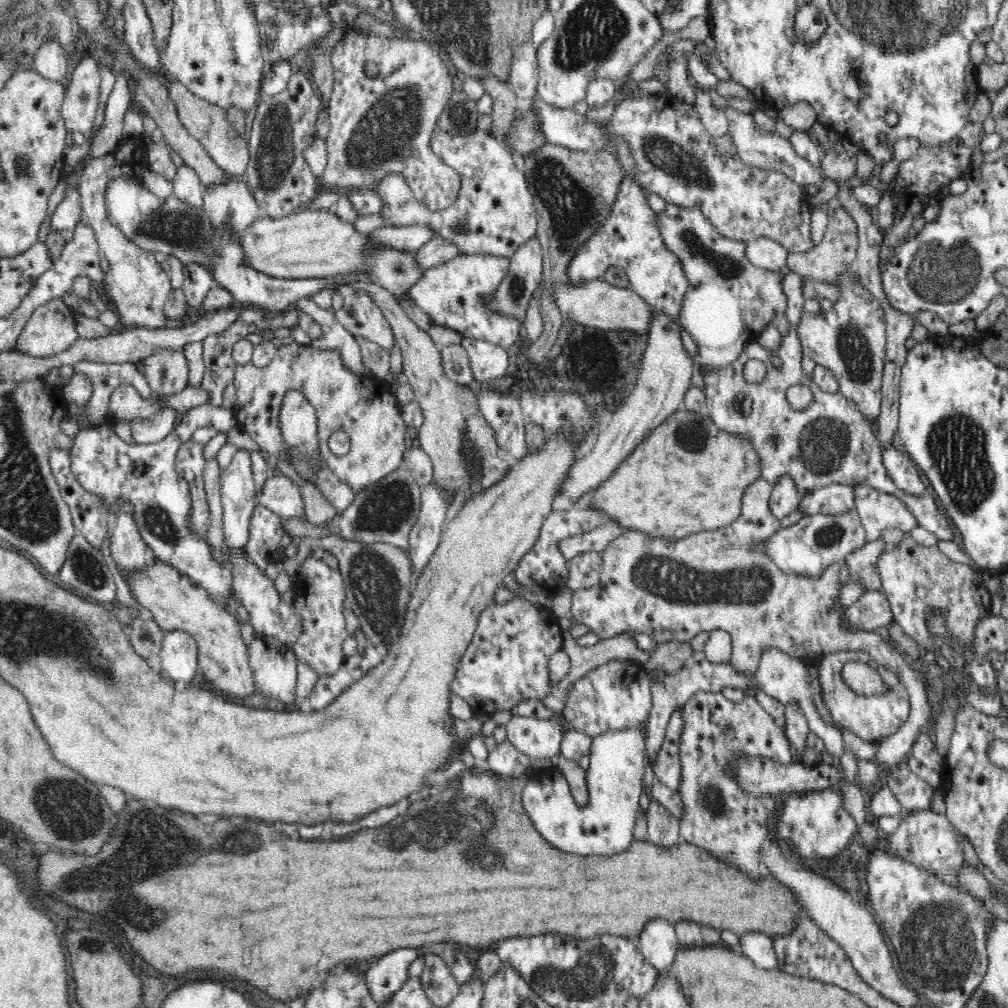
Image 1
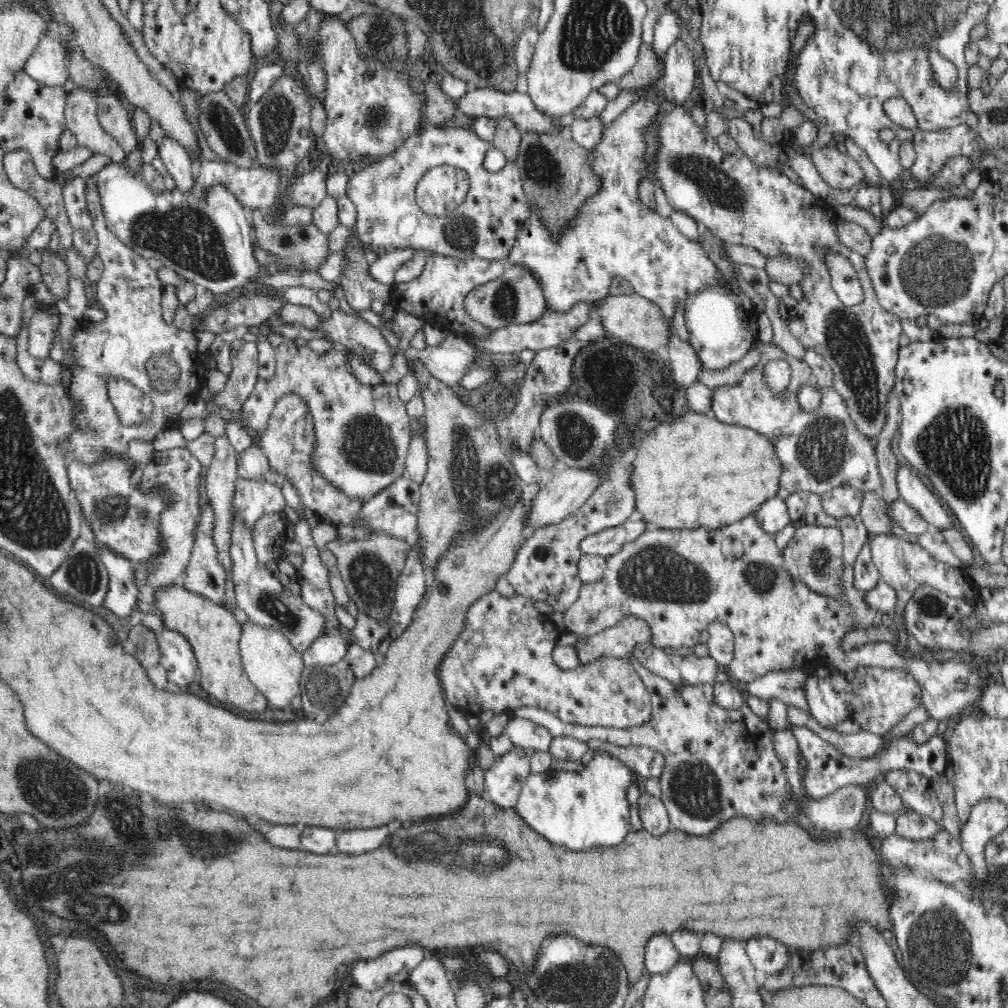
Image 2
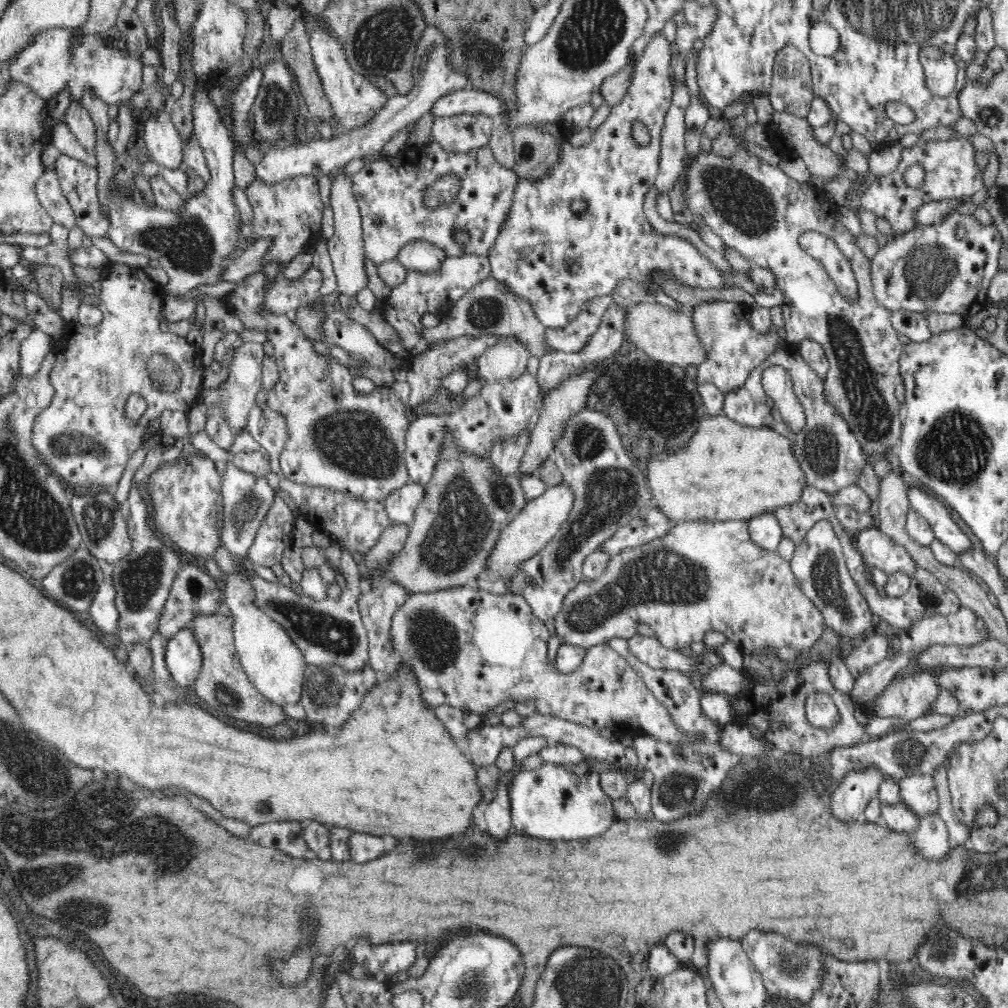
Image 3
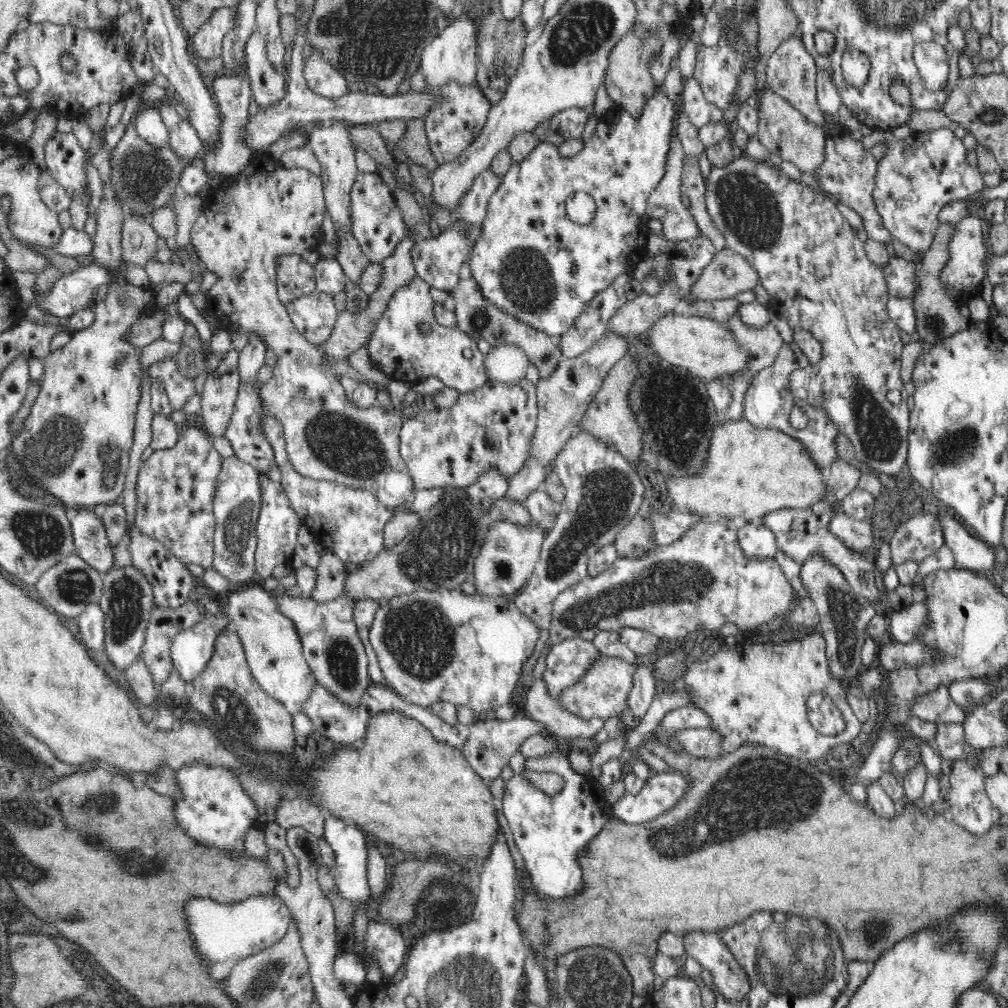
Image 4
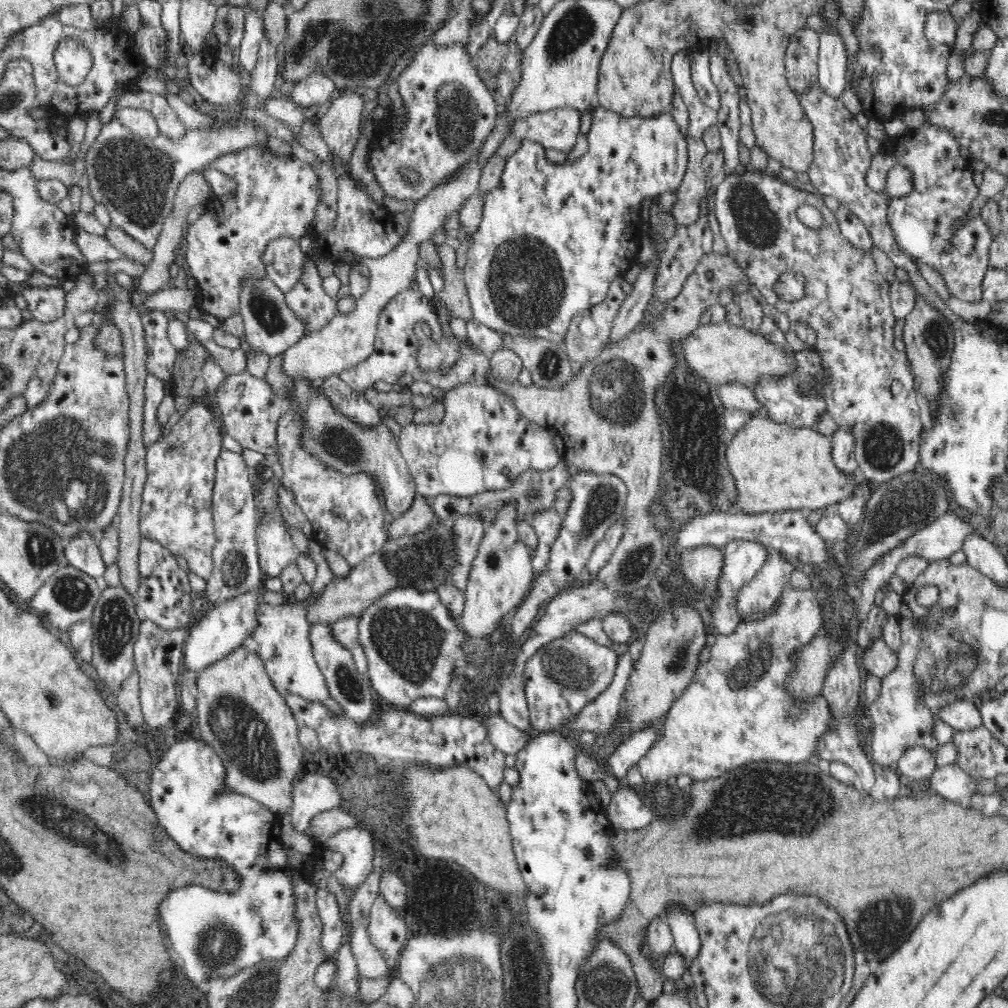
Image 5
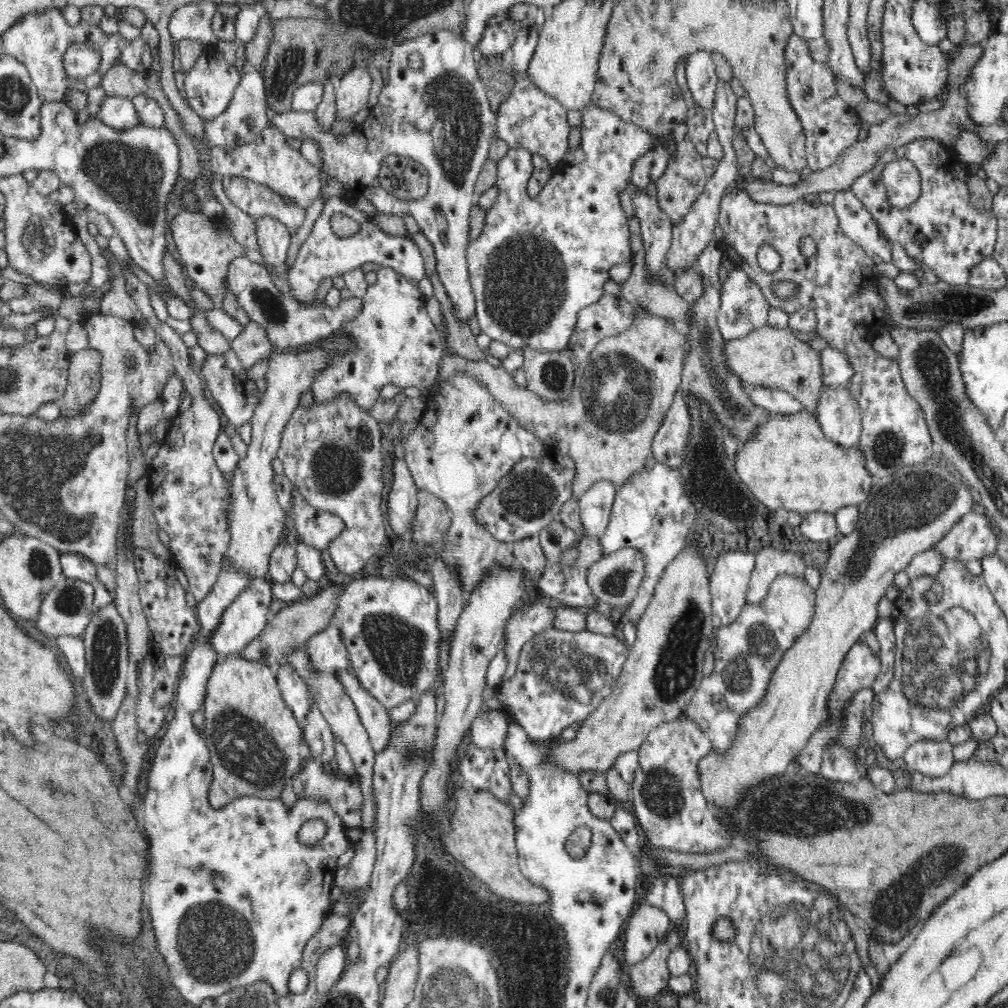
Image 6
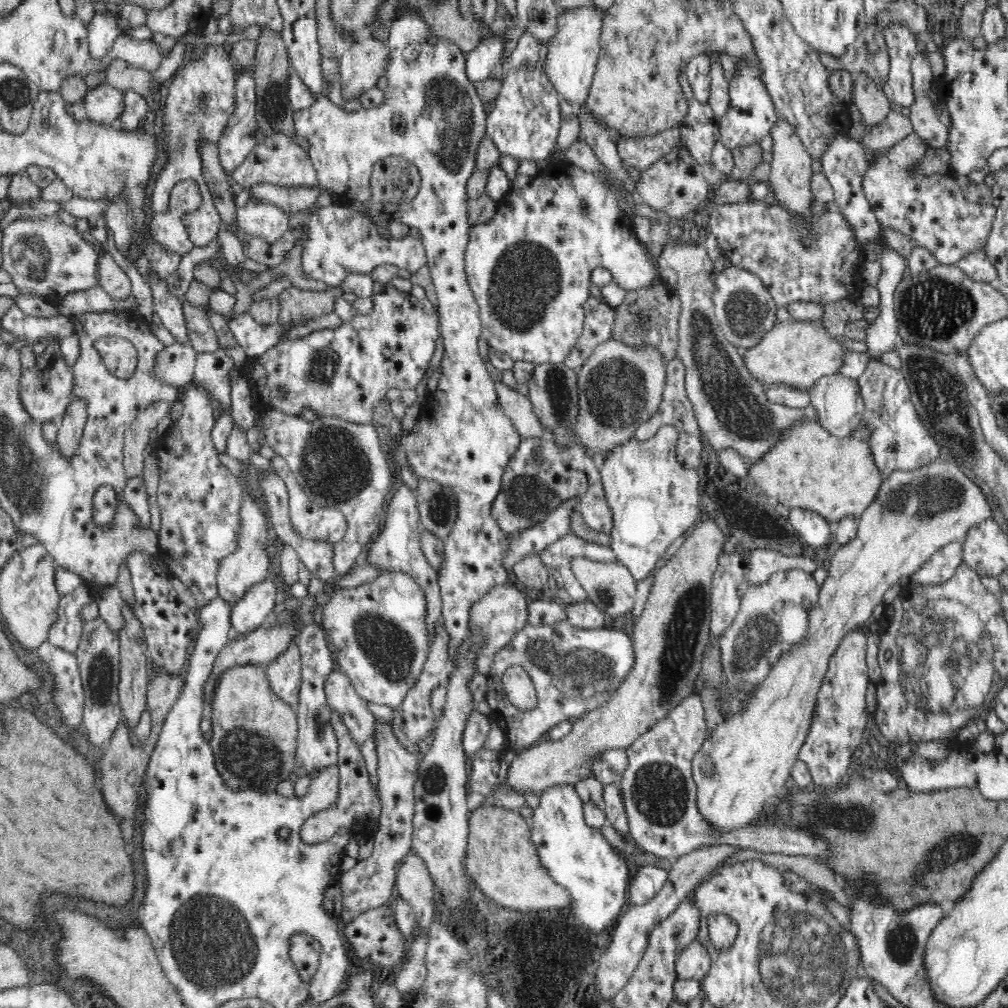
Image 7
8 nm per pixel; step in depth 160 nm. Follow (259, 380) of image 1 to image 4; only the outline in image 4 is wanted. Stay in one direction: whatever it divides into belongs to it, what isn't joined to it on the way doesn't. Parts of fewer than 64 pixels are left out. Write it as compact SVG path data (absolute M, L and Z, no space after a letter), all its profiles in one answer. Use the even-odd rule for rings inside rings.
M255 153L250 160L250 164L239 172L236 176L230 176L225 178L222 184L224 188L224 196L212 196L212 205L210 212L212 214L201 214L194 222L192 230L190 232L189 240L194 243L194 251L200 262L200 265L208 272L215 272L219 279L217 283L206 291L206 313L215 318L226 318L231 324L240 325L240 330L245 331L248 334L256 334L264 343L268 349L272 349L276 356L278 356L278 362L273 369L273 376L269 382L259 384L259 397L263 409L271 417L277 418L281 422L281 426L284 432L286 451L288 452L288 460L293 466L294 470L298 471L298 474L307 476L308 478L315 478L316 480L327 480L330 482L336 482L338 484L346 485L354 489L366 489L370 490L372 494L388 509L394 509L400 505L406 504L408 500L412 499L415 486L412 475L399 452L399 437L402 428L402 417L400 417L400 411L396 408L393 410L386 410L380 408L378 403L370 406L369 409L360 409L360 407L354 405L348 397L346 397L346 391L339 378L335 373L331 372L328 366L328 362L322 356L320 348L307 342L295 328L295 325L291 322L287 309L277 292L276 282L276 258L280 256L288 256L288 254L300 254L305 250L313 250L316 248L317 243L323 238L322 220L324 220L325 198L323 197L323 182L321 177L308 169L288 170L286 167L282 167L277 159L273 158L267 153Z

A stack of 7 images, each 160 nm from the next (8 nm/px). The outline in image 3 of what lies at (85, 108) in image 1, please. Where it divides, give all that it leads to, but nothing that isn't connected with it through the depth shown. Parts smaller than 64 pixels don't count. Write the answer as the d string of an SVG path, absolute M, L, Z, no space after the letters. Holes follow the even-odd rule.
M71 100L69 108L65 112L65 120L77 141L90 154L95 154L96 148L96 124L92 121L88 110L81 101Z

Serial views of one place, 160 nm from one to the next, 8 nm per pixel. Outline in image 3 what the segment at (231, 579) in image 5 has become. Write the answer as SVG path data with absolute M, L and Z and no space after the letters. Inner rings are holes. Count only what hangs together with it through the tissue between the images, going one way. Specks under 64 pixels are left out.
M231 462L225 464L221 483L222 528L219 539L240 565L248 562L249 548L254 542L264 516L274 502L275 490L268 485L265 477L244 472Z

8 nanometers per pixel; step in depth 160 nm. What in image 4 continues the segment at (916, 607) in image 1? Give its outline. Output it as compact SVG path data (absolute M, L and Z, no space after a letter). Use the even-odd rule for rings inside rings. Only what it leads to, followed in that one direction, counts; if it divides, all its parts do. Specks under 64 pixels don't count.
M843 512L836 513L830 520L830 531L853 551L867 554L874 544L874 534L870 521L856 520Z

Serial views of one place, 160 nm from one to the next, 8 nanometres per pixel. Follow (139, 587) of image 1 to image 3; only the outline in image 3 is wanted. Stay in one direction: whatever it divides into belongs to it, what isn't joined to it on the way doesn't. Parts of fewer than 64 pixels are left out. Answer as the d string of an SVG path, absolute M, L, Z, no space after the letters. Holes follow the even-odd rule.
M217 612L196 615L191 620L190 628L195 634L202 653L201 669L193 685L197 696L206 704L206 710L230 724L250 722L250 724L270 728L272 724L284 722L287 716L281 705L273 703L259 693L237 658L233 637L233 618Z

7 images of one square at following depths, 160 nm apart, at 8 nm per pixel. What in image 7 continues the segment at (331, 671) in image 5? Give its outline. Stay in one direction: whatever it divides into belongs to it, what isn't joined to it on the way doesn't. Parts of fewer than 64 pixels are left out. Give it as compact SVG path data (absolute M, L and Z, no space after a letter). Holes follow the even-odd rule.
M376 718L375 745L378 757L377 789L382 802L382 818L379 821L377 838L374 839L373 854L356 863L348 872L339 875L337 885L341 888L343 911L368 911L382 906L396 894L396 864L411 852L413 818L416 806L414 786L418 780L418 760L410 764L410 749L393 733L390 723Z

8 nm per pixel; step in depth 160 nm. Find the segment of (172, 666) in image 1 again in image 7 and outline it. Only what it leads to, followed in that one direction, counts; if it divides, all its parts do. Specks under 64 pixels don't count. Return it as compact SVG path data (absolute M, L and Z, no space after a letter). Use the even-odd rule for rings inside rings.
M269 577L263 582L254 584L254 586L252 586L248 592L244 593L242 598L231 607L231 638L248 634L248 632L256 630L272 619L272 608L276 606L276 594L278 594L275 583L276 582Z

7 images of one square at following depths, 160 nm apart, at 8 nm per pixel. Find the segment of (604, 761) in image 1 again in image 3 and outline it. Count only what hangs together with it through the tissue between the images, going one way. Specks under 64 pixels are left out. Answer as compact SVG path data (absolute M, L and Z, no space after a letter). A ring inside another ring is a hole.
M544 762L539 769L522 770L518 775L515 775L509 785L509 800L512 832L541 842L588 841L604 834L615 824L615 820L618 820L613 810L612 799L601 788L598 768L593 768L582 775L578 775L570 767Z

